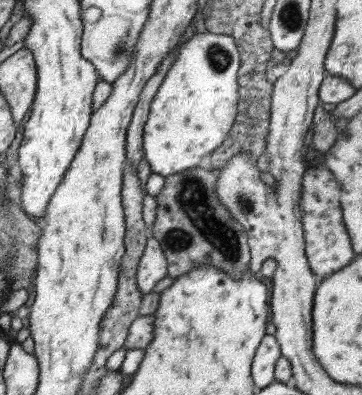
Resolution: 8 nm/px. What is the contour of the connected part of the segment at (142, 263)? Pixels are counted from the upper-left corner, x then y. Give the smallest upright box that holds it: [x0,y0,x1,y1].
[136,235,168,294]

